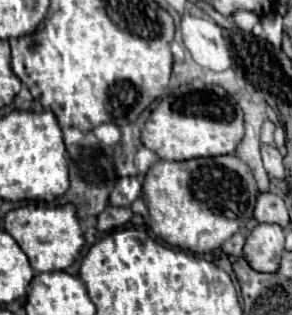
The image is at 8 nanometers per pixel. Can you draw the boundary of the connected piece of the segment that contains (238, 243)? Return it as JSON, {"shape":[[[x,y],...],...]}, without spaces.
{"shape":[[[236,233],[236,235],[232,235],[224,245],[222,245],[222,251],[226,253],[226,255],[232,255],[232,257],[240,257],[242,255],[242,247],[244,247],[244,241],[246,241],[246,237],[244,235],[240,235],[240,233]]]}

